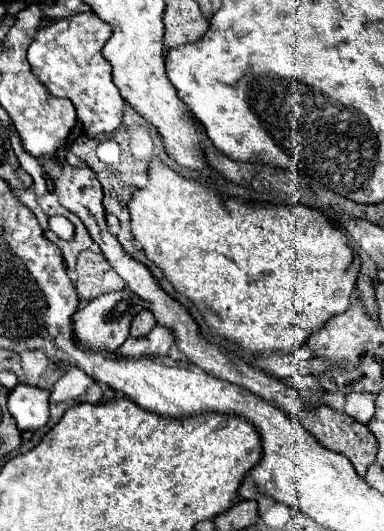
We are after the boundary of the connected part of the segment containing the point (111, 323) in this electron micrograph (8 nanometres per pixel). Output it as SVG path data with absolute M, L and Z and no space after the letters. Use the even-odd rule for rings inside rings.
M109 292L105 296L99 296L97 300L91 300L81 310L73 314L73 334L79 348L87 352L115 352L129 336L129 326L133 320L133 314L145 310L141 300L133 296L131 292Z

